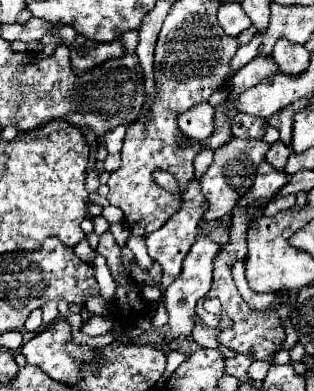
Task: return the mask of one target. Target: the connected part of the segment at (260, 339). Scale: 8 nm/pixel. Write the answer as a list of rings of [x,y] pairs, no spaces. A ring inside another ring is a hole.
[[[234,214],[234,222],[232,222],[232,228],[230,228],[230,242],[226,246],[222,246],[222,250],[214,258],[212,288],[204,296],[204,300],[206,298],[218,298],[220,304],[222,304],[222,316],[206,312],[204,302],[198,302],[196,312],[198,312],[198,316],[202,316],[206,326],[216,330],[216,338],[218,338],[218,342],[222,342],[222,346],[226,346],[226,348],[230,348],[230,350],[234,350],[238,354],[250,354],[252,360],[264,360],[268,364],[274,364],[274,354],[282,348],[282,344],[286,340],[282,324],[278,322],[278,314],[258,314],[256,310],[250,310],[246,306],[246,302],[242,300],[242,296],[238,294],[238,290],[234,286],[234,280],[232,280],[232,272],[230,272],[230,266],[234,262],[238,262],[238,260],[244,262],[246,260],[246,254],[248,254],[246,230],[248,230],[246,218],[242,218],[242,214]],[[222,318],[228,318],[232,322],[232,326],[230,328],[220,328]]]

